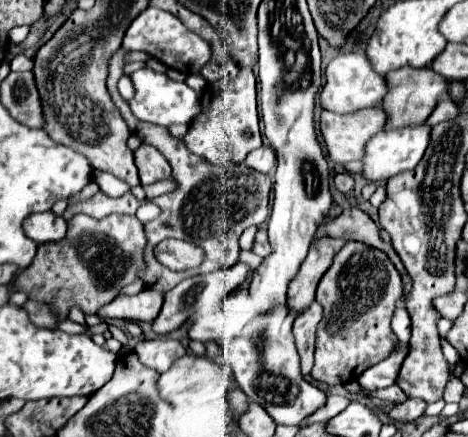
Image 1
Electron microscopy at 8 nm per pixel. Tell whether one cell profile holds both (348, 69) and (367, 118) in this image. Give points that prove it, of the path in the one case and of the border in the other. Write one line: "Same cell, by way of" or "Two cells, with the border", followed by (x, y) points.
Two cells, with the border (323, 110), (333, 111), (334, 113), (339, 114), (350, 114), (354, 111), (359, 111), (370, 107), (381, 106)

